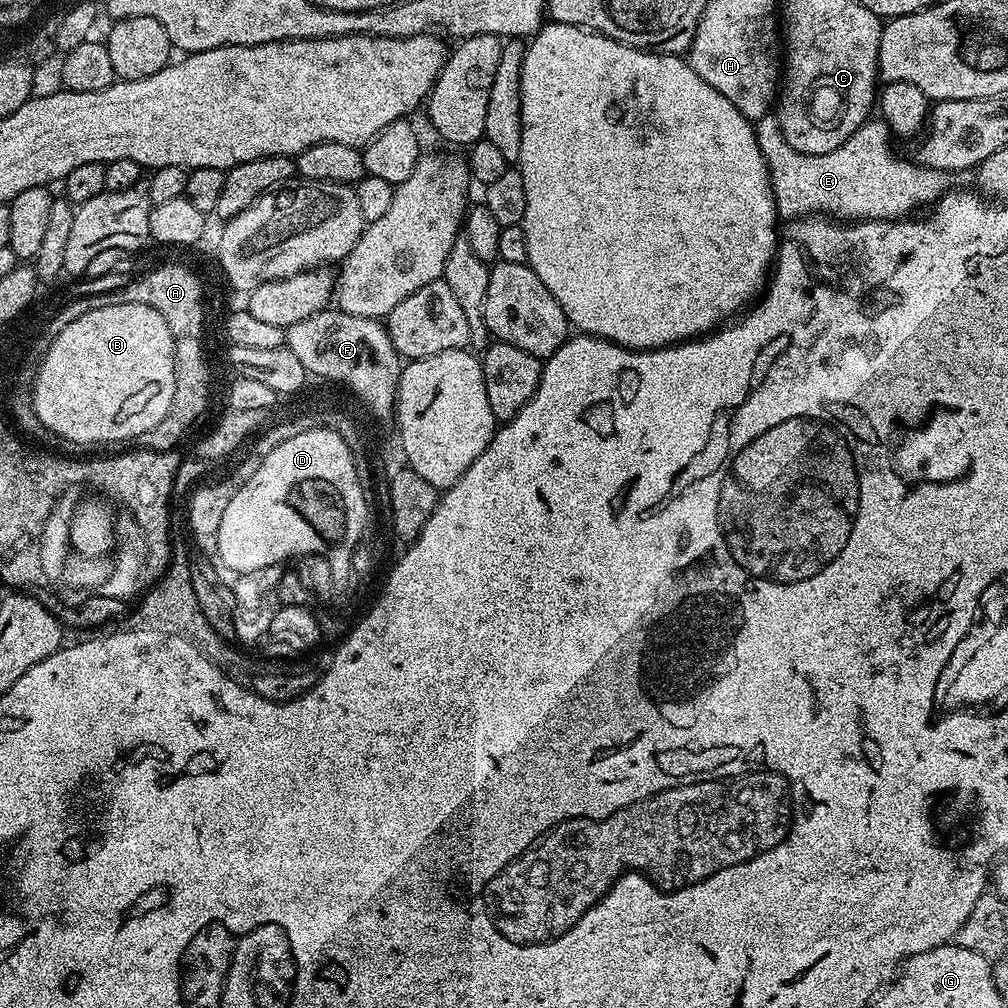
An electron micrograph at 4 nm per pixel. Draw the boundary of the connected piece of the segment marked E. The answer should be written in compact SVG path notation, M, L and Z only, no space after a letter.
M769 114L755 121L756 141L758 150L762 150L764 161L768 167L768 177L772 183L772 193L776 199L776 211L785 221L798 220L802 216L827 214L832 218L839 218L844 222L858 220L891 220L904 218L915 210L919 204L931 205L949 191L949 173L939 172L933 168L925 168L919 162L911 164L908 160L896 156L892 149L893 133L883 118L870 118L838 150L830 150L830 154L802 154L794 150L782 138L780 123L775 115Z

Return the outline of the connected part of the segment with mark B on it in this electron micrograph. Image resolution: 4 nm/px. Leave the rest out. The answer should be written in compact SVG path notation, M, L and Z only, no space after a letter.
M119 304L118 306L101 306L98 310L90 310L90 314L82 314L82 318L74 318L61 332L55 333L49 343L49 352L36 370L36 381L32 386L33 406L37 411L38 418L52 432L53 437L61 436L72 444L112 444L115 440L132 440L143 437L162 418L166 418L166 410L174 402L175 386L175 342L177 337L170 330L166 318L158 314L151 306L141 304Z

